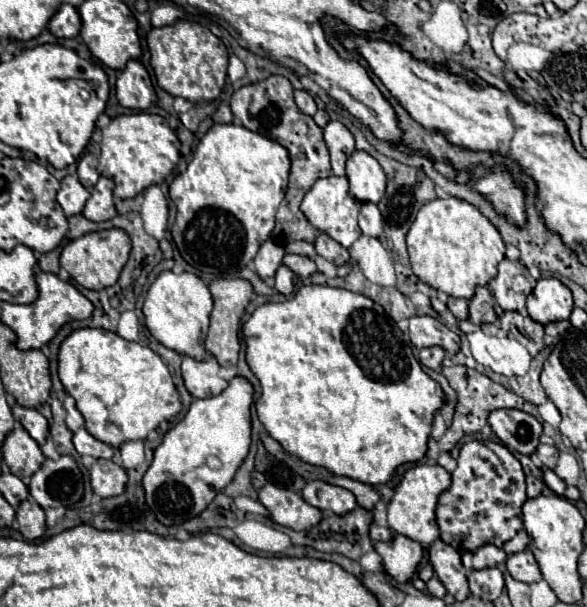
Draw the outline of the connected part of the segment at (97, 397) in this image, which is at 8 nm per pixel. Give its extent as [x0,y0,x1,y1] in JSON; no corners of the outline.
[59,329,181,447]

